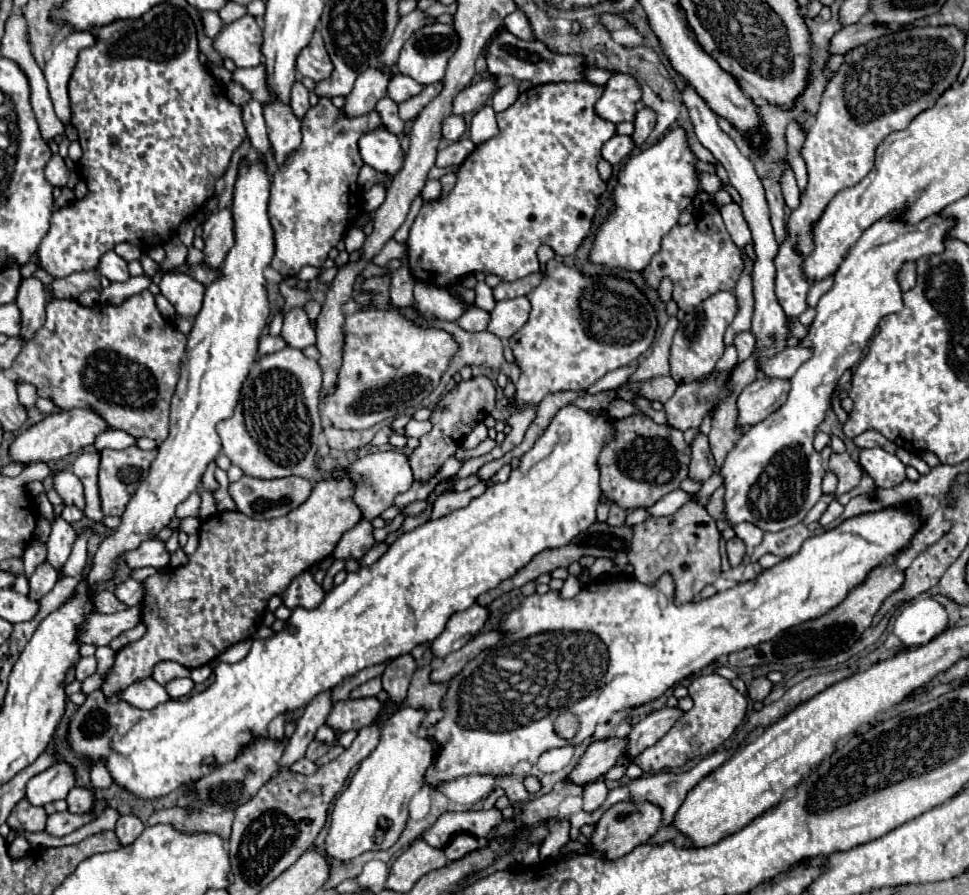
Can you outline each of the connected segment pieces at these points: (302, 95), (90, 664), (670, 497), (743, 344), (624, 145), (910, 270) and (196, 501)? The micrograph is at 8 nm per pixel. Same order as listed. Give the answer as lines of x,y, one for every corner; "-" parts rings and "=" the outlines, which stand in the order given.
294,80
294,84
292,84
292,92
290,92
290,106
292,106
292,110
294,110
294,114
298,116
298,118
302,118
304,114
306,114
306,110
310,108
310,104
308,104
308,90
306,90
306,86
300,82
300,80
=
88,656
88,658
82,658
78,664
76,664
76,678
82,682
86,680
90,674
96,672
96,658
94,656
=
674,490
674,492
666,494
666,498
662,498
660,502
656,502
648,512
650,512
652,516
670,516
670,514
674,514
678,508
682,508
684,504
688,504
688,502
692,502
692,500
694,500
692,494
688,494
688,492
684,492
684,490
=
740,332
740,334
734,338
734,346
736,346
736,350
738,350
738,360
740,360
740,362
752,356
754,344
756,344
756,340
754,340
752,332
=
614,136
610,138
610,142
606,142
606,146
602,148
602,158
608,160
612,166
620,164
624,158
628,158
634,152
636,144
630,136
=
906,262
906,266
902,266
902,270
898,274
898,280
900,280
902,292
912,290
916,286
916,264
914,262
=
192,494
186,502
182,502
182,506
178,506
178,518
188,518
188,516
198,516
198,508
200,508
200,494

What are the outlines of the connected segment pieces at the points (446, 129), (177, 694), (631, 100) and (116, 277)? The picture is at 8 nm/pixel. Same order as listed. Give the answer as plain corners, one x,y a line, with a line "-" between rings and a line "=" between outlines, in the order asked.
448,116
442,122
442,136
450,142
456,142
464,134
464,130
466,130
466,124
462,116
=
176,678
176,680
172,680
172,682
166,684
166,692
168,692
174,700
190,694
192,688
194,688
194,682
192,682
190,678
=
612,74
606,82
606,90
602,98
596,102
596,112
600,118
610,120
614,124
634,122
636,104
642,98
642,88
632,74
=
106,252
100,258
100,266
98,266
100,274
106,276
110,282
126,282
130,280
130,272
128,272
128,264
124,258
120,258
116,252

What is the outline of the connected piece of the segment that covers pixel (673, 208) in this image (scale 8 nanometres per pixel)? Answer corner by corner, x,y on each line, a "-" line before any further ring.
676,126
660,142
626,162
614,190
616,210
598,230
590,260
608,268
622,266
626,270
644,270
650,258
660,250
662,236
678,224
682,210
700,192
696,156
690,150
688,134
682,126

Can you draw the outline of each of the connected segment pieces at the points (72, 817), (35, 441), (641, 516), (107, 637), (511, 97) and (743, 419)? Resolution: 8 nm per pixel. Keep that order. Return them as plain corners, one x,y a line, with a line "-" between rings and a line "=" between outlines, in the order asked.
98,800
94,804
94,808
90,812
84,812
84,814
72,814
72,812
50,814
48,822
46,822
46,832
54,834
54,836
66,836
66,834
82,828
84,824
96,820
106,808
108,808
108,802
106,800
=
74,408
74,410
58,410
48,414
42,422
34,424
26,432
22,432
14,444
10,446
10,458
14,462
24,462
24,464
34,464
34,462
50,462
50,460
60,460
72,452
82,450
88,444
94,444
94,440
108,430
106,420
96,414
90,408
=
638,508
638,510
628,512
626,524
628,524
628,526
636,526
636,524
642,524
644,520
648,520
648,518
650,518
650,514
648,514
644,508
=
136,604
118,614
94,612
86,618
86,628
84,634
80,636
80,642
94,646
108,646
118,634
134,628
140,620
142,620
142,604
=
508,82
508,84
500,86
492,96
492,108
496,113
506,110
518,98
518,94
520,94
518,82
=
758,376
758,380
746,386
738,396
738,412
740,412
738,426
762,422
766,416
778,410
782,402
786,402
788,392
790,380

